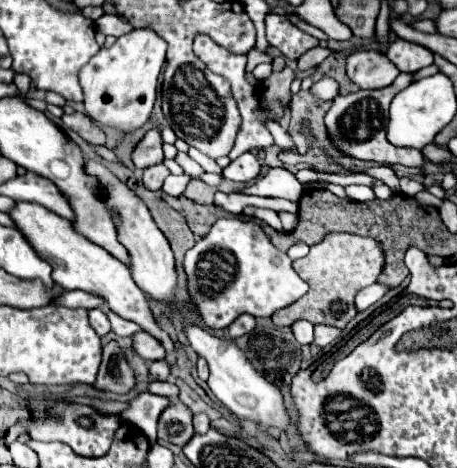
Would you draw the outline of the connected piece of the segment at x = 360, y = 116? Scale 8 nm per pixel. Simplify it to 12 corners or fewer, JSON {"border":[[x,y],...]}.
{"border":[[413,74],[381,90],[337,96],[325,114],[333,146],[357,160],[421,168],[393,148],[385,118]]}

